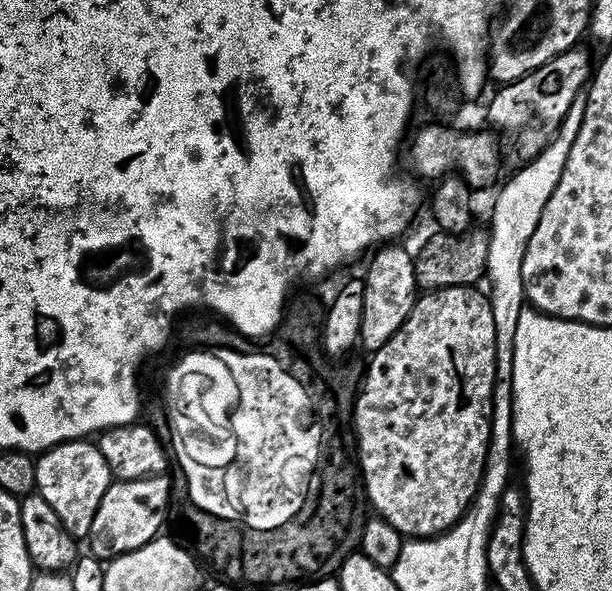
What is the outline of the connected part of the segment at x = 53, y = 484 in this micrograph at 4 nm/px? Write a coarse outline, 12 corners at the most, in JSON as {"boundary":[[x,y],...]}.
{"boundary":[[64,441],[36,461],[38,496],[87,538],[114,480],[99,444]]}

